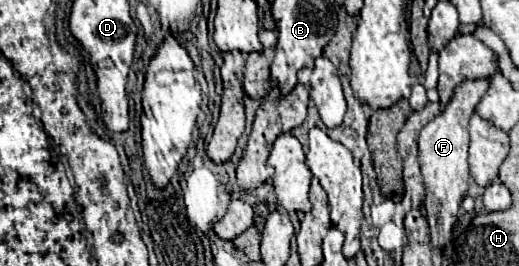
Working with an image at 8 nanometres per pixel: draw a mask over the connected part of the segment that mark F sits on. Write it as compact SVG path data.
M466 80L456 90L440 116L428 122L418 138L418 162L422 168L426 196L424 208L432 232L432 246L442 250L452 236L452 228L460 216L460 204L468 190L468 120L476 104L488 88L488 80Z

